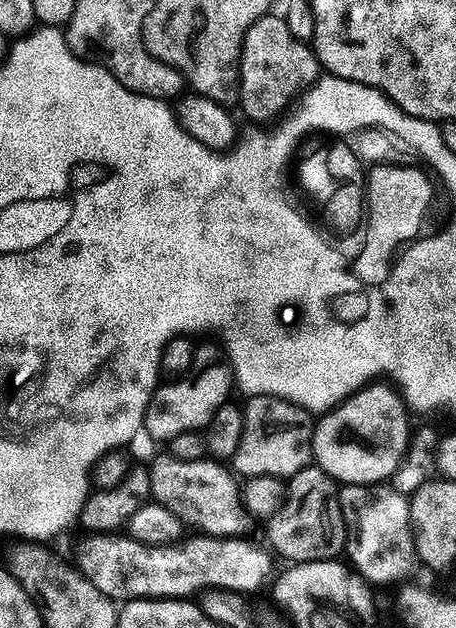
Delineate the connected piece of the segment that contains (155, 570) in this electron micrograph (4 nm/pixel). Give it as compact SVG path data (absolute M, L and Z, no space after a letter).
M91 535L81 545L79 568L114 603L158 597L189 599L194 596L192 593L201 595L210 590L252 595L256 589L270 584L275 557L268 548L260 549L255 542L245 541L249 539L244 536L193 536L197 537L190 536L180 546L148 546L128 535Z

